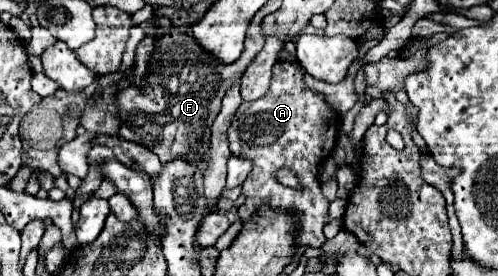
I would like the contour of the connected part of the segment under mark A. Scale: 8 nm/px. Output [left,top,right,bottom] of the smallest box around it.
[228,61,338,247]

